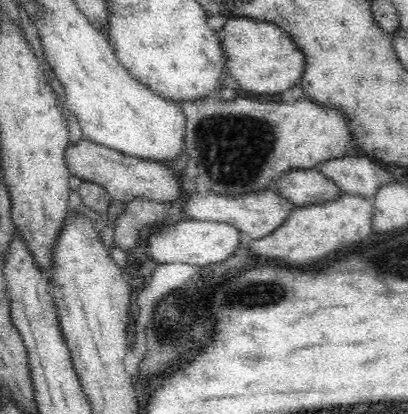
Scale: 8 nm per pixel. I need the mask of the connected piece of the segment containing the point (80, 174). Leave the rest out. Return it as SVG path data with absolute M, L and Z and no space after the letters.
M84 137L75 145L69 145L65 156L67 168L72 175L76 175L82 181L86 180L102 186L115 203L118 201L126 203L141 196L169 205L171 201L176 201L180 197L180 185L176 179L178 171L170 171L160 162L139 161L136 156L124 155L118 150L98 145Z

